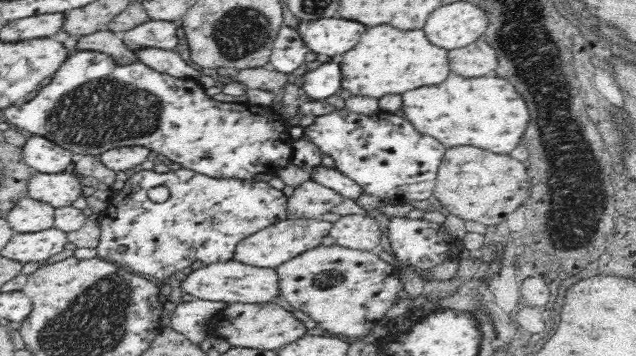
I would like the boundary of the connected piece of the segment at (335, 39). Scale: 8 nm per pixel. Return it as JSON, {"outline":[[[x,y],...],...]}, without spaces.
{"outline":[[[334,16],[312,22],[301,21],[297,30],[308,50],[332,57],[355,48],[366,28],[358,22]]]}

